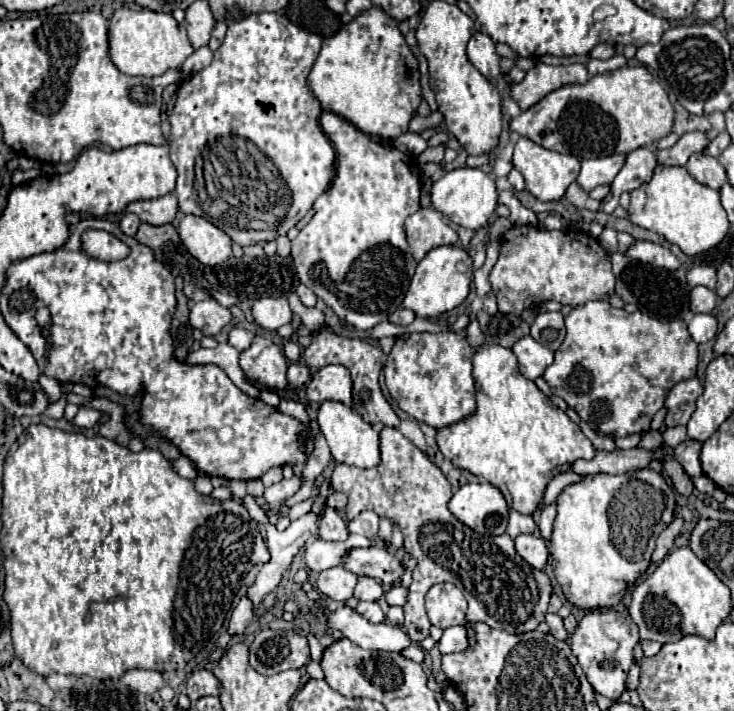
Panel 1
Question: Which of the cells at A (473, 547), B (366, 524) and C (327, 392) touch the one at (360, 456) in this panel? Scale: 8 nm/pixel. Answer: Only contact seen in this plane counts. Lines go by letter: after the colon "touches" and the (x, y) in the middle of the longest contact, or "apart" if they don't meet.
A: touches (362, 467)
B: apart
C: touches (334, 400)

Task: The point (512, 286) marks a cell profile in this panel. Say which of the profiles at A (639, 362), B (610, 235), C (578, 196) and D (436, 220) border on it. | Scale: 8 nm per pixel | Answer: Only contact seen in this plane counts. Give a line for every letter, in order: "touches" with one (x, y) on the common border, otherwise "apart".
A: touches (590, 301)
B: touches (603, 247)
C: apart
D: apart

